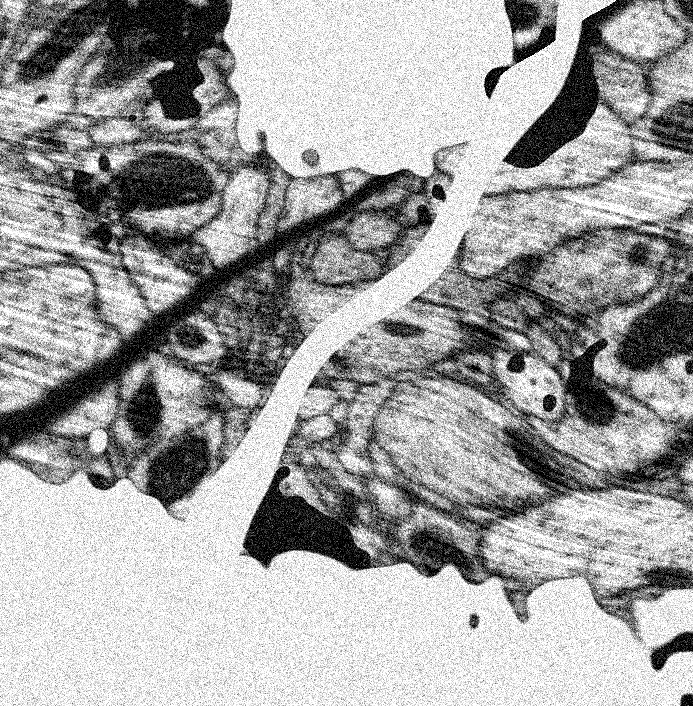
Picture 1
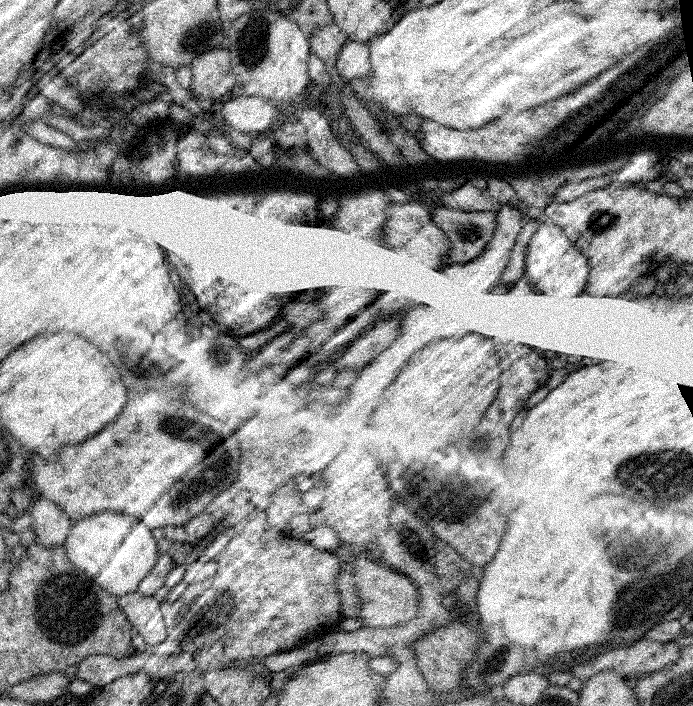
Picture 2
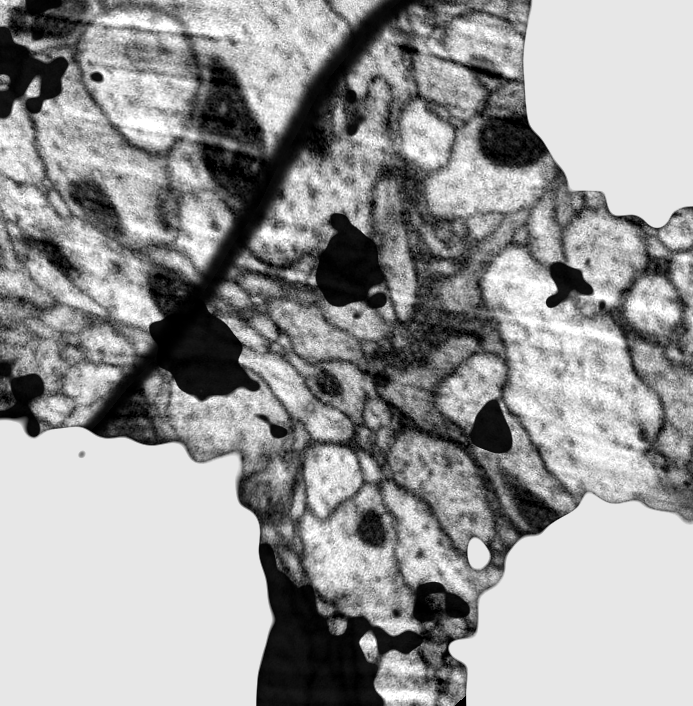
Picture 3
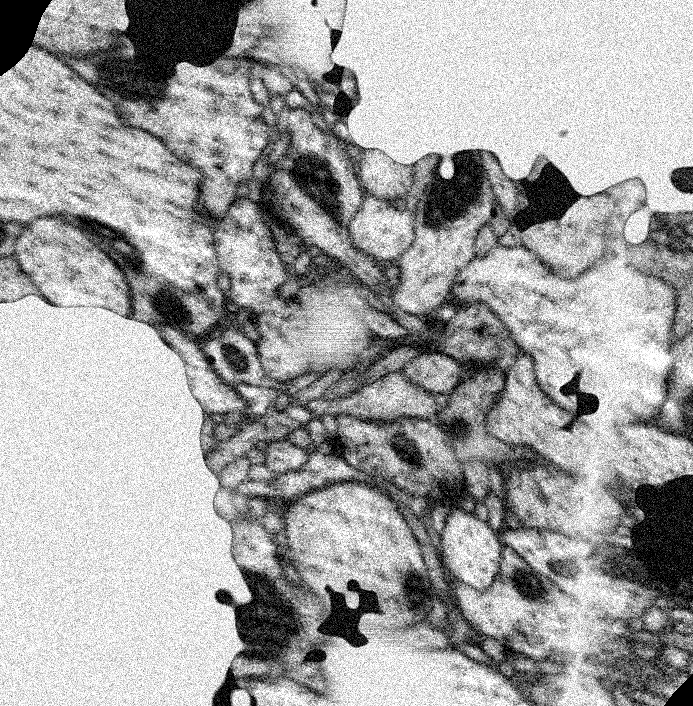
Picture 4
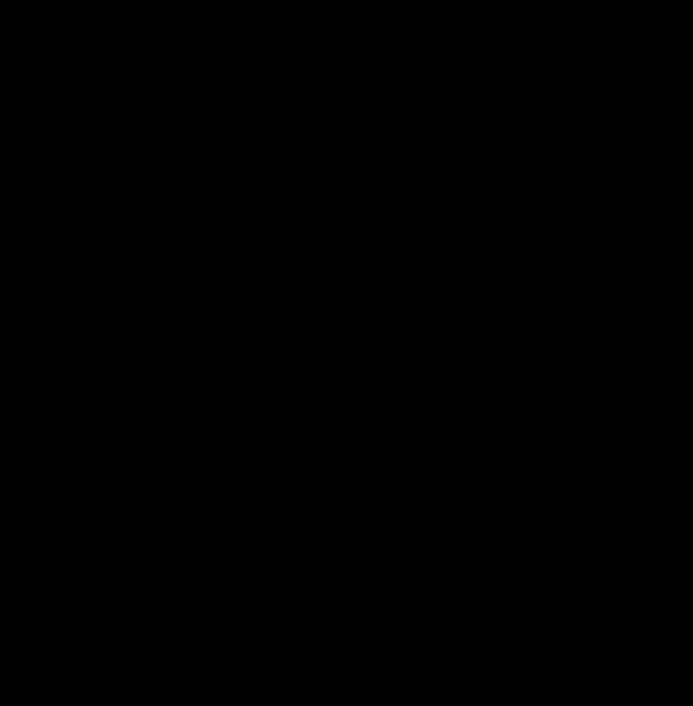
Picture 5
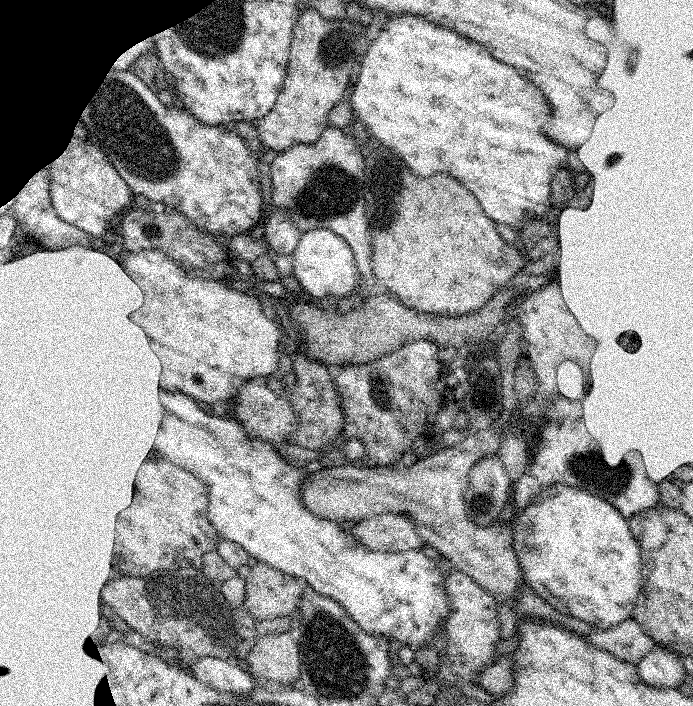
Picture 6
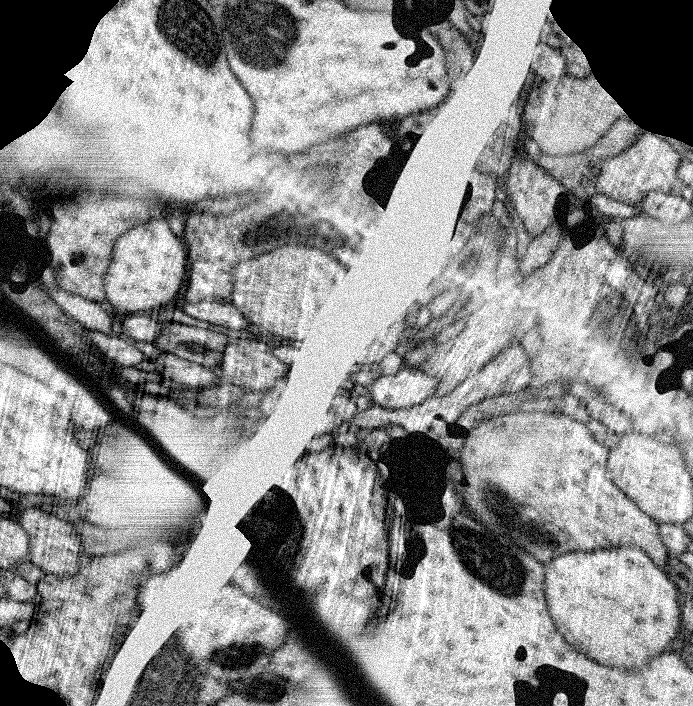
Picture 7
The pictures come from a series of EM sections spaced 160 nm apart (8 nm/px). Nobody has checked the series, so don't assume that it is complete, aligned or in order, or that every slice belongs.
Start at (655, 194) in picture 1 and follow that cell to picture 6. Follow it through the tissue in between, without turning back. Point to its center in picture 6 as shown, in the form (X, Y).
(200, 336)

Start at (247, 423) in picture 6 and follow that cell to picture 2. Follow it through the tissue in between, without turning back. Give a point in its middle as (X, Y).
(361, 206)

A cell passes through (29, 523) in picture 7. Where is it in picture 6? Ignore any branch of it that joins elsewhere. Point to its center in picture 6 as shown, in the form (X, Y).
(137, 519)

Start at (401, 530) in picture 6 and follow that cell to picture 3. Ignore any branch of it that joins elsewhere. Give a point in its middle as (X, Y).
(425, 141)

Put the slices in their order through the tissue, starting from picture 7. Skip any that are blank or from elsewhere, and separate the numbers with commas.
7, 2, 3, 4, 1, 6

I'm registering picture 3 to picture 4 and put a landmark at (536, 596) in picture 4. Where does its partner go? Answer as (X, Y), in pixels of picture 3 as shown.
(360, 533)

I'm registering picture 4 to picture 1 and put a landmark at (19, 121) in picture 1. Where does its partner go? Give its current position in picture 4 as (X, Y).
(273, 49)

